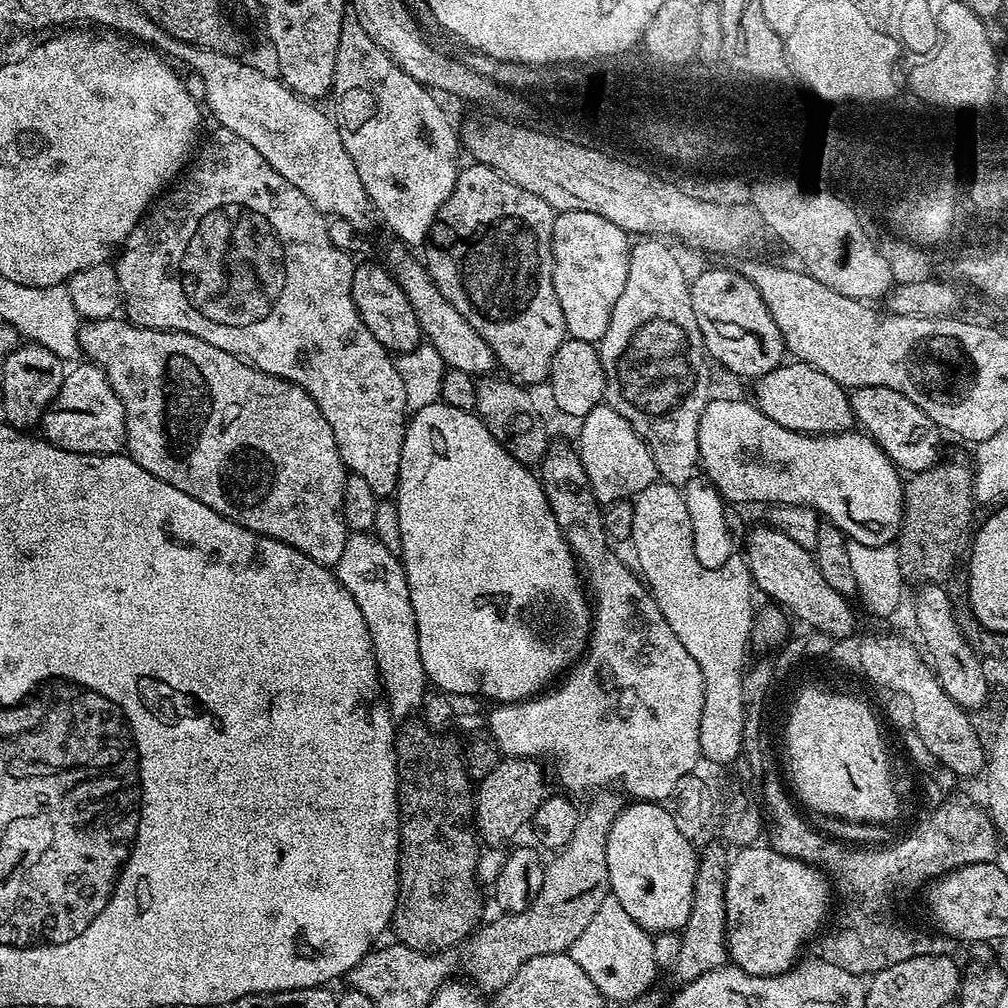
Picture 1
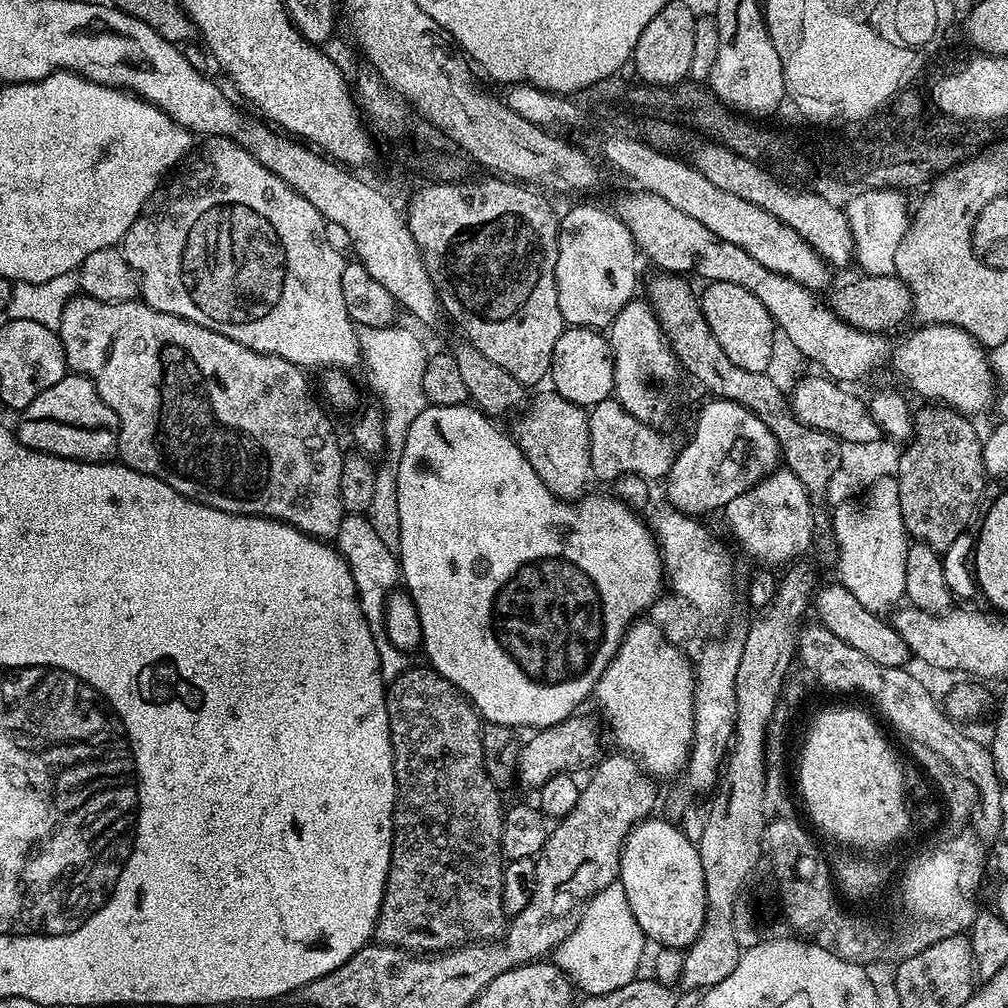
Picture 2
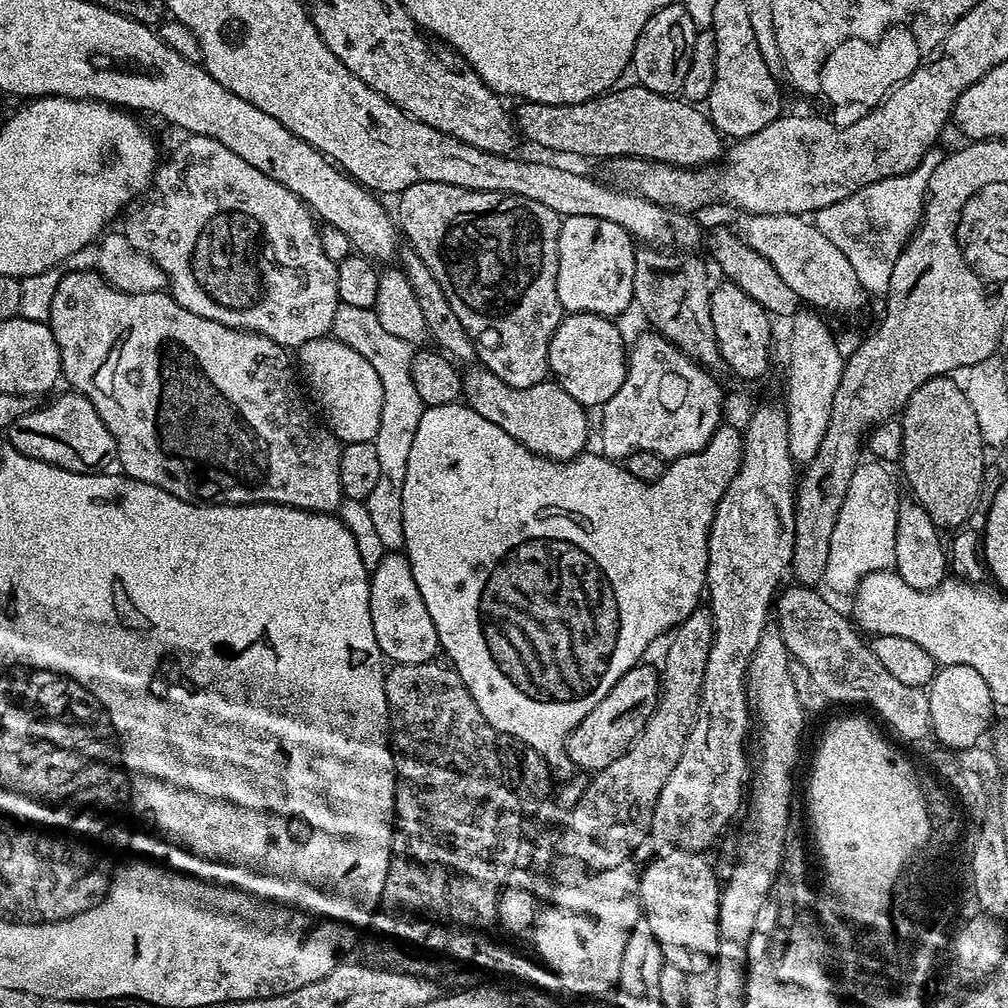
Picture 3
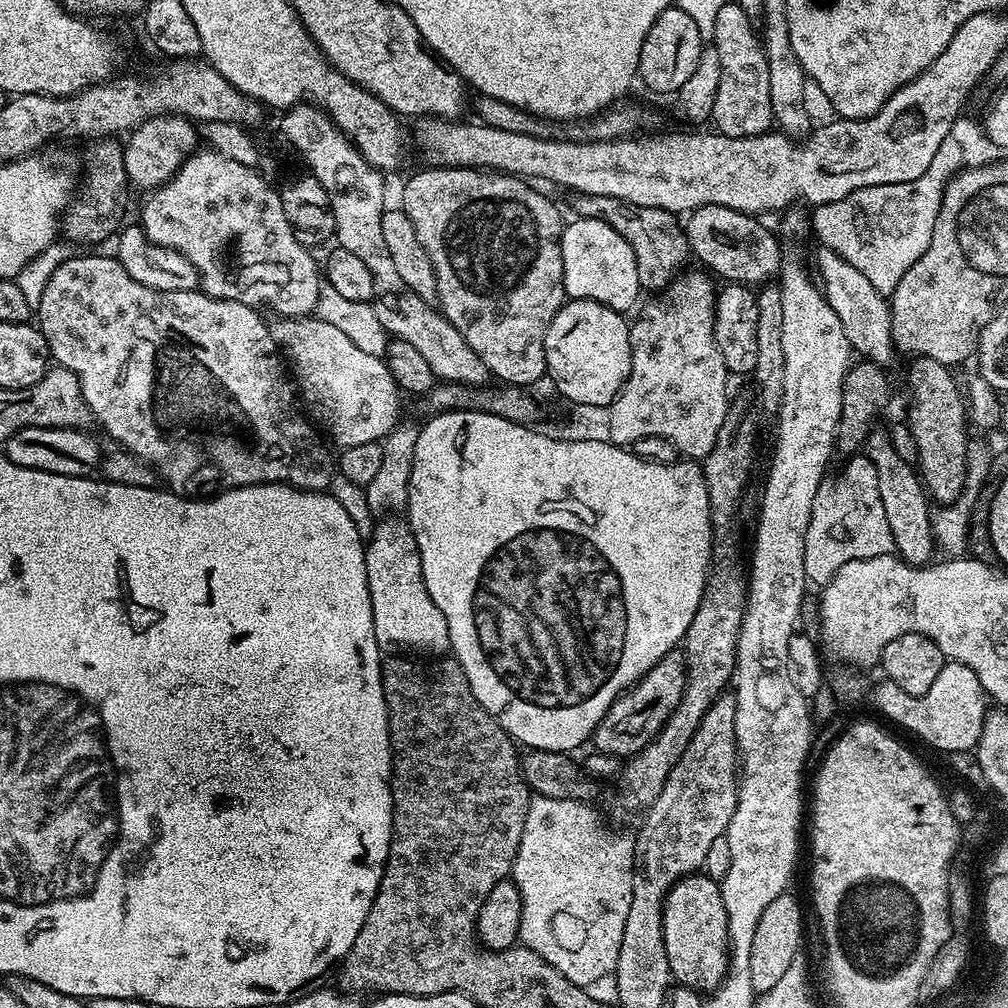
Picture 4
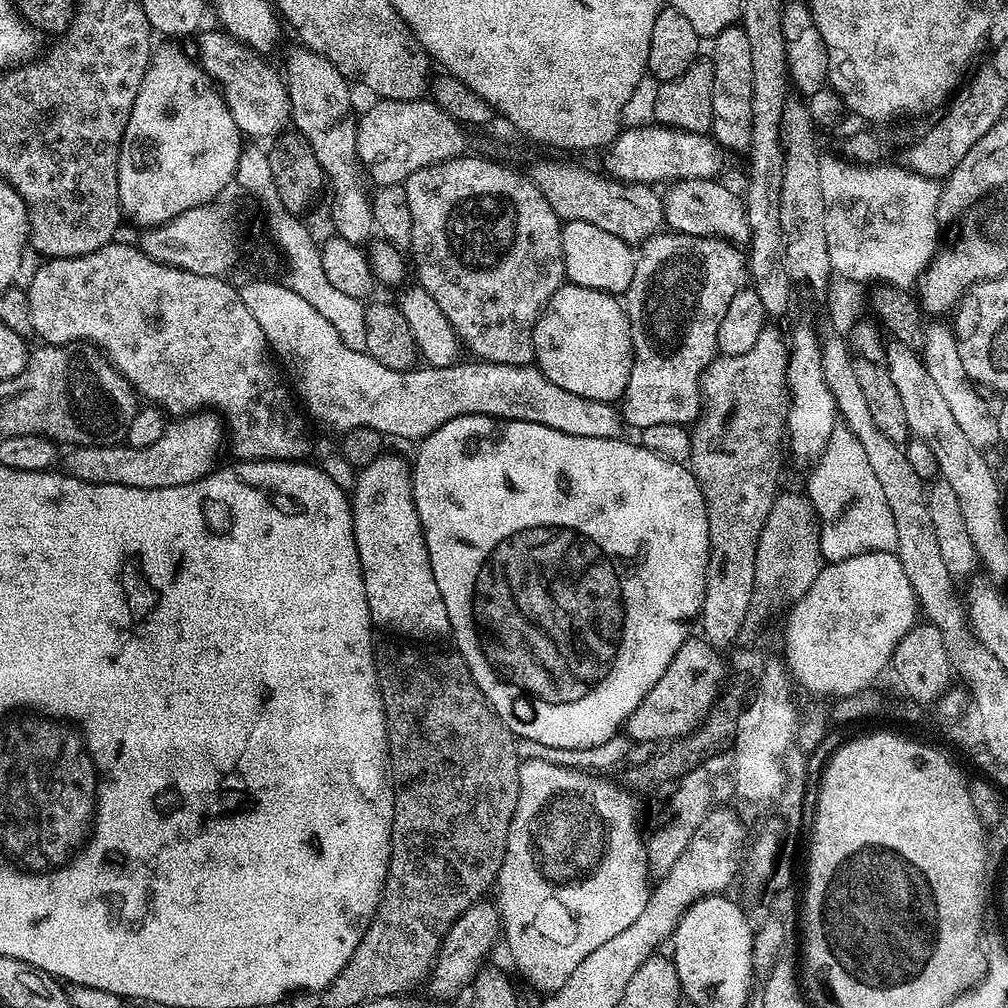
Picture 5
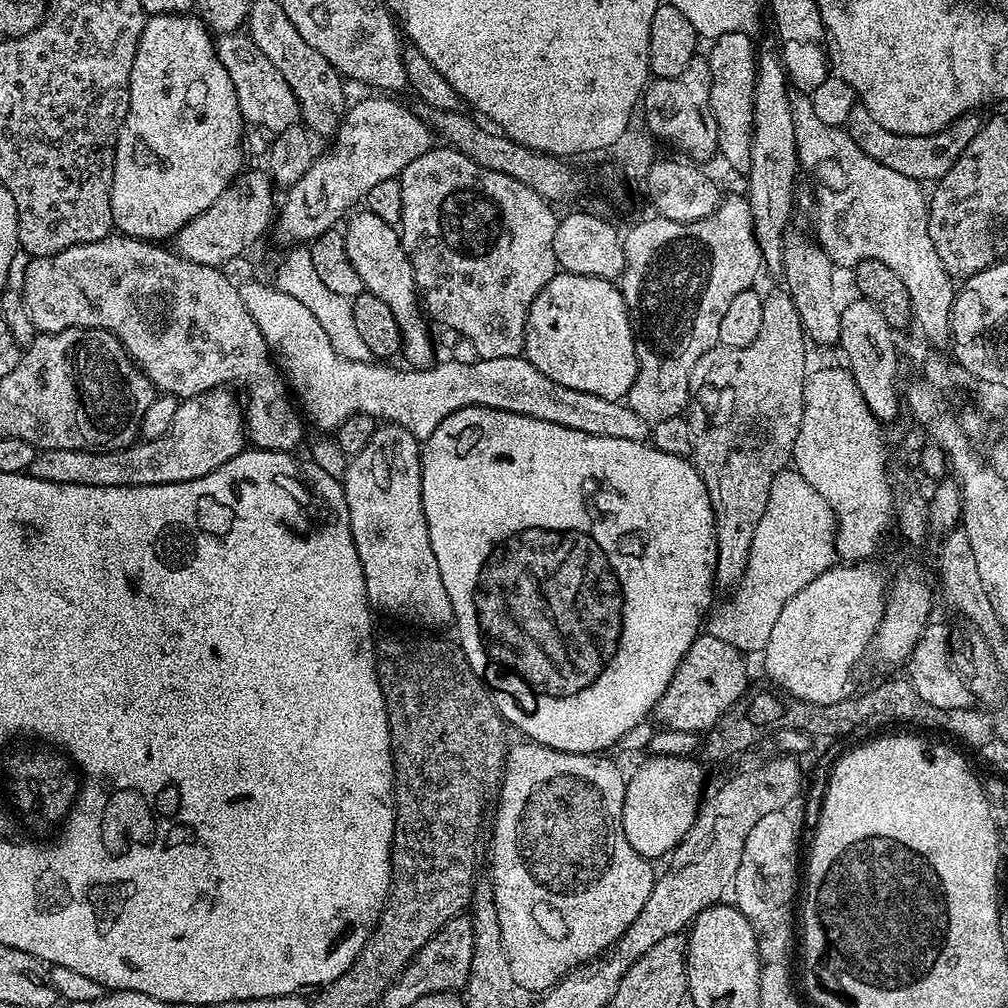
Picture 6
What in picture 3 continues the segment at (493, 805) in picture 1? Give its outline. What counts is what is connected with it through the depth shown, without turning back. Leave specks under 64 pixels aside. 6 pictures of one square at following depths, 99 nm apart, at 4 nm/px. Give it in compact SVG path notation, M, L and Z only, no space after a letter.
M641 662L622 674L622 678L614 682L610 694L606 694L606 698L602 698L602 702L598 702L598 706L594 706L594 710L590 710L590 714L586 714L586 718L582 718L568 736L566 751L577 769L595 774L610 766L610 762L622 758L652 716L661 687L662 680L657 669L655 672L648 662Z

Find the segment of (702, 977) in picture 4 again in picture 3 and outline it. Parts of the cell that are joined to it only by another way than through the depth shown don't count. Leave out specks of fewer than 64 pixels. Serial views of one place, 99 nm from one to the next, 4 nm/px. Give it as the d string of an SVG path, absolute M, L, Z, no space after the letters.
M669 847L668 852L664 852L661 856L656 856L648 865L645 866L644 872L639 873L640 878L640 906L642 909L643 919L647 920L650 930L654 930L654 938L658 938L658 946L662 946L662 954L664 955L664 963L670 966L678 966L678 970L688 973L689 977L696 978L699 972L704 972L713 967L716 951L718 950L718 910L720 909L720 889L722 887L721 877L716 877L714 869L708 865L707 855L699 852L687 852L685 848Z

